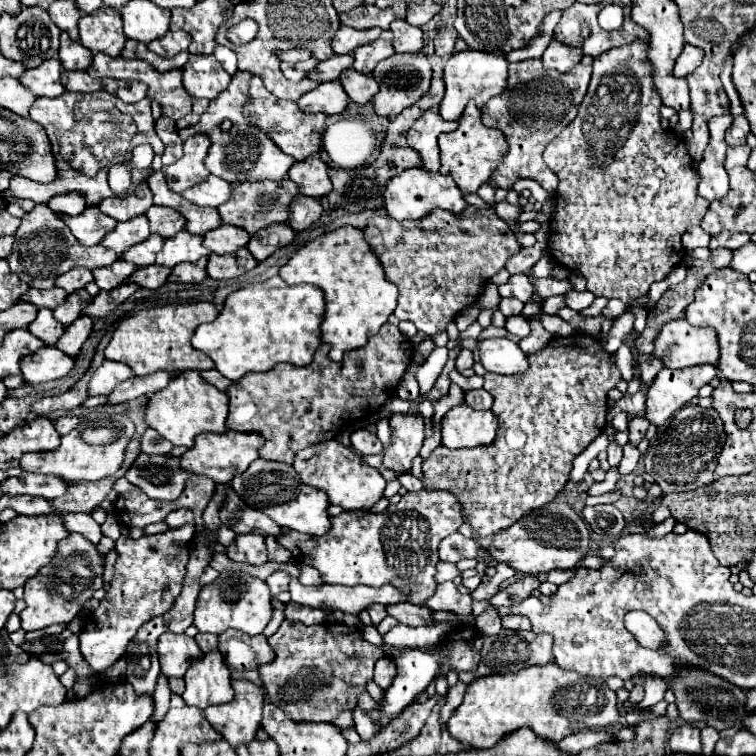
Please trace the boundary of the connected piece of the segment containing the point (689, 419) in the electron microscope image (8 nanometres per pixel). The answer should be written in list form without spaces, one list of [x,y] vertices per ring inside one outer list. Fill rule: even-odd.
[[[689,404],[689,406],[683,406],[681,410],[677,410],[671,416],[671,420],[667,420],[659,428],[657,436],[649,442],[649,450],[643,456],[645,472],[655,478],[655,482],[661,486],[663,494],[695,490],[695,488],[711,484],[715,480],[715,472],[713,472],[715,470],[715,458],[719,456],[721,448],[723,448],[723,422],[719,422],[719,416],[715,414],[715,410]]]

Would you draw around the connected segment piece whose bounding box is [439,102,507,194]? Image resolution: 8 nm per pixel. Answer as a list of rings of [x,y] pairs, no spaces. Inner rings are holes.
[[[469,102],[463,110],[463,116],[459,118],[459,126],[453,132],[439,136],[439,148],[441,148],[441,170],[443,174],[449,174],[455,184],[465,194],[475,194],[481,184],[489,182],[491,170],[499,166],[499,158],[503,158],[507,150],[507,142],[499,130],[489,130],[481,122],[481,110],[475,106],[475,102]]]

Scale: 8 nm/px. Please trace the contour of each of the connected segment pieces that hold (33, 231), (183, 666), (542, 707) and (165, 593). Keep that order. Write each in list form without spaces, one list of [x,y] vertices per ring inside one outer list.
[[[37,204],[31,212],[27,212],[21,218],[21,226],[15,232],[15,242],[11,256],[7,258],[11,272],[15,272],[23,282],[27,282],[31,288],[53,288],[55,278],[75,266],[85,266],[89,270],[101,268],[101,266],[111,266],[119,254],[115,250],[105,248],[105,246],[81,246],[71,230],[67,230],[67,224],[59,220],[59,216],[49,210],[47,204]]]
[[[165,632],[159,636],[157,654],[161,662],[161,674],[167,678],[183,678],[189,666],[189,658],[199,658],[201,650],[187,634]]]
[[[555,662],[529,666],[519,672],[491,674],[477,678],[467,686],[463,704],[453,712],[447,730],[465,748],[493,748],[507,734],[519,728],[531,728],[537,736],[559,742],[571,732],[605,728],[619,722],[617,696],[603,680],[583,678],[559,668]]]
[[[185,524],[163,534],[143,536],[139,540],[121,536],[115,542],[119,556],[113,566],[115,570],[109,582],[107,596],[93,612],[93,622],[79,634],[81,654],[95,672],[103,672],[113,666],[125,654],[127,644],[131,642],[139,626],[173,606],[173,602],[181,594],[181,582],[189,560],[189,542],[193,540],[193,536],[195,526]]]

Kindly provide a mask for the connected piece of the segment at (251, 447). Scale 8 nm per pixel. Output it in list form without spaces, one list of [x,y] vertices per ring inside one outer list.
[[[223,432],[223,434],[199,434],[195,438],[195,444],[193,448],[189,448],[183,456],[181,456],[181,470],[189,470],[191,474],[203,474],[203,476],[209,476],[211,480],[219,482],[219,484],[229,484],[233,476],[237,474],[243,474],[249,464],[253,460],[259,458],[257,450],[259,446],[263,444],[263,438],[259,438],[257,434],[243,434],[243,432]]]

